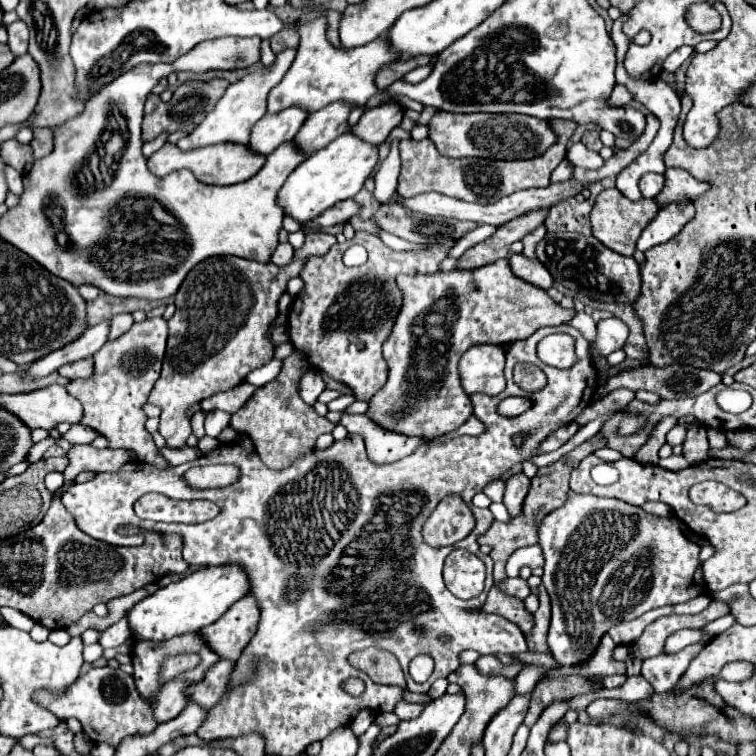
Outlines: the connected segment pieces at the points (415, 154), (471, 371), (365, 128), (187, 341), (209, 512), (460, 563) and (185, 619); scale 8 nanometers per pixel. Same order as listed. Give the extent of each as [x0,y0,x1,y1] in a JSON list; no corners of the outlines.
[[397,118,577,202],[459,344,505,396],[349,102,403,146],[149,232,333,450],[135,494,219,524],[443,550,485,600],[129,566,249,640]]

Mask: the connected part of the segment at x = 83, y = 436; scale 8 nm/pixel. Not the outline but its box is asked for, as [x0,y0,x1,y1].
[61,424,97,444]

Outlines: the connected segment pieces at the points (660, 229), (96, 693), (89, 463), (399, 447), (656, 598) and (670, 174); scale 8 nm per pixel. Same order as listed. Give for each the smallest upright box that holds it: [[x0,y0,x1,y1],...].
[[633,204,693,265],[35,666,157,746],[63,446,133,480],[341,414,421,462],[537,492,705,666],[655,168,709,204]]

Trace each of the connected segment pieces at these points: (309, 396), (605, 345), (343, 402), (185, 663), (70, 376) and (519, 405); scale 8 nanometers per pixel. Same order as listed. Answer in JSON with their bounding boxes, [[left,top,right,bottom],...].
[[299,372,325,404],[589,316,629,364],[327,394,356,411],[161,654,200,678],[59,358,93,380],[497,397,531,417]]

